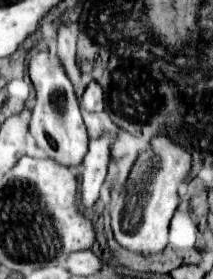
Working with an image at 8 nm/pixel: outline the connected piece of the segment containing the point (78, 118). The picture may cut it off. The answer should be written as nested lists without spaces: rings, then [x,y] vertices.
[[[32,52],[30,78],[36,88],[36,104],[32,108],[32,122],[30,122],[30,134],[36,140],[36,146],[42,148],[58,164],[80,166],[88,152],[88,134],[74,88],[64,68],[50,52]]]

